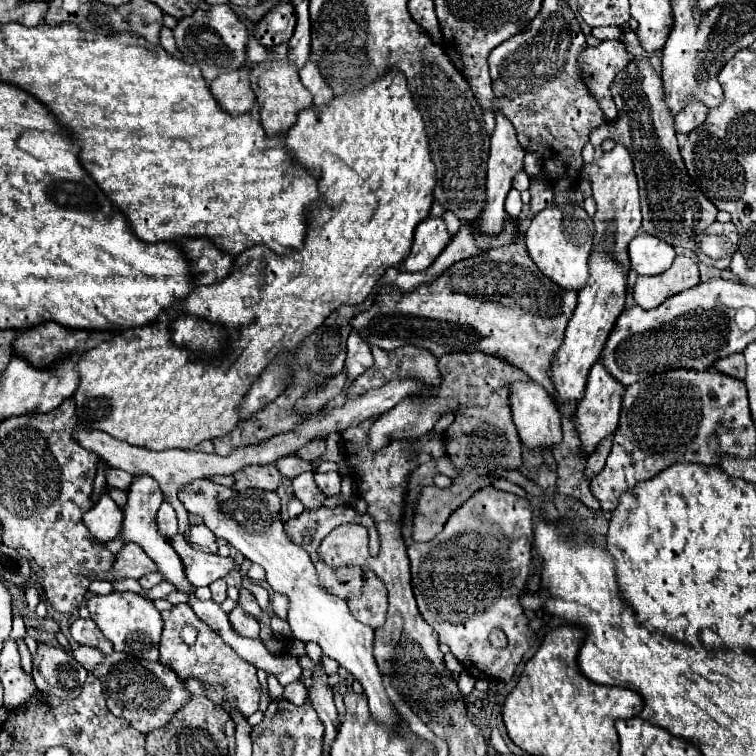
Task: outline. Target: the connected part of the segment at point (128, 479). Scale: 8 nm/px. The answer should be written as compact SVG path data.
M106 465L106 483L110 483L114 489L128 491L128 487L132 483L132 475L122 471L122 469L112 469Z

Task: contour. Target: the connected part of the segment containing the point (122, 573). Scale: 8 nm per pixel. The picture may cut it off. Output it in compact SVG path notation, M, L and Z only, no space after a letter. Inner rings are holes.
M126 543L118 553L112 571L108 571L106 575L98 575L98 579L108 579L108 581L126 579L126 577L140 579L146 571L148 571L148 555L138 545Z

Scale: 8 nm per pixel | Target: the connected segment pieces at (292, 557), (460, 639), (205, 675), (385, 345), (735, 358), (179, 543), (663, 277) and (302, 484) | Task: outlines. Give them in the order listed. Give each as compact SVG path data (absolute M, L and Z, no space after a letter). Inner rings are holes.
M198 479L182 487L182 491L178 491L178 499L184 503L188 513L200 515L204 519L204 525L216 537L226 539L246 559L250 559L252 563L258 563L266 571L266 581L270 589L290 599L288 623L292 627L294 639L300 639L304 643L316 641L322 647L326 657L338 661L362 683L374 719L378 719L386 727L396 727L400 723L400 715L396 713L396 709L392 707L384 691L384 685L372 655L374 629L354 619L352 613L348 611L346 601L328 593L318 583L318 575L310 555L300 545L296 545L284 531L284 523L280 519L282 505L276 491L252 489L246 493L236 493L230 487L216 485L208 479Z
M488 487L456 509L442 533L432 541L412 543L408 547L418 609L424 621L438 633L438 641L450 647L474 679L508 683L522 655L536 641L520 605L522 589L534 569L532 535L528 499ZM502 541L508 543L506 551L502 551ZM494 627L506 633L506 649L494 649L490 645L488 635Z
M180 603L168 611L162 611L162 619L164 619L164 633L160 641L160 661L164 665L172 667L172 671L176 671L176 675L180 675L182 679L198 677L200 681L208 683L206 691L210 699L226 709L236 705L246 717L258 711L260 683L256 677L256 669L244 659L240 659L232 647L228 647L206 623L202 623L188 603ZM184 625L192 625L198 631L198 639L194 645L186 645L182 641L180 631Z
M510 243L504 247L482 251L472 259L462 259L454 263L436 281L424 283L414 291L406 291L402 295L402 301L398 303L392 301L388 291L380 289L374 305L368 311L356 315L350 321L350 325L366 343L376 345L384 351L398 349L410 343L410 345L430 349L436 357L442 357L444 353L454 353L454 351L482 351L482 353L500 357L506 363L510 361L510 365L516 365L522 371L526 371L530 379L534 379L548 393L554 395L554 387L550 383L548 371L550 371L554 353L564 341L564 329L572 317L574 307L576 307L576 293L566 291L556 283L552 283L548 277L544 277L540 269L534 265L534 261L530 259L524 243Z
M734 353L734 355L726 357L726 359L720 359L720 363L716 365L716 369L722 371L722 373L726 373L726 375L730 373L736 379L744 379L744 375L746 375L744 355L742 353Z
M176 535L172 539L172 545L180 555L182 563L186 565L186 577L194 587L210 585L218 577L226 577L236 567L232 557L220 557L208 551L196 551L192 545L188 545L184 535Z
M678 255L668 271L654 277L638 277L632 295L642 309L654 309L664 299L698 285L698 281L698 265L690 257Z
M302 473L302 475L298 475L292 481L292 485L294 485L294 495L304 503L306 509L322 507L326 495L314 483L314 473Z

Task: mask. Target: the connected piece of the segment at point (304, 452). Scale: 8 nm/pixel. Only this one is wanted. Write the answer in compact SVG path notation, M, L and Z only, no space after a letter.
M314 439L314 441L308 441L302 449L298 449L298 457L306 459L306 461L312 461L312 459L318 459L324 455L324 449L326 449L326 439Z

